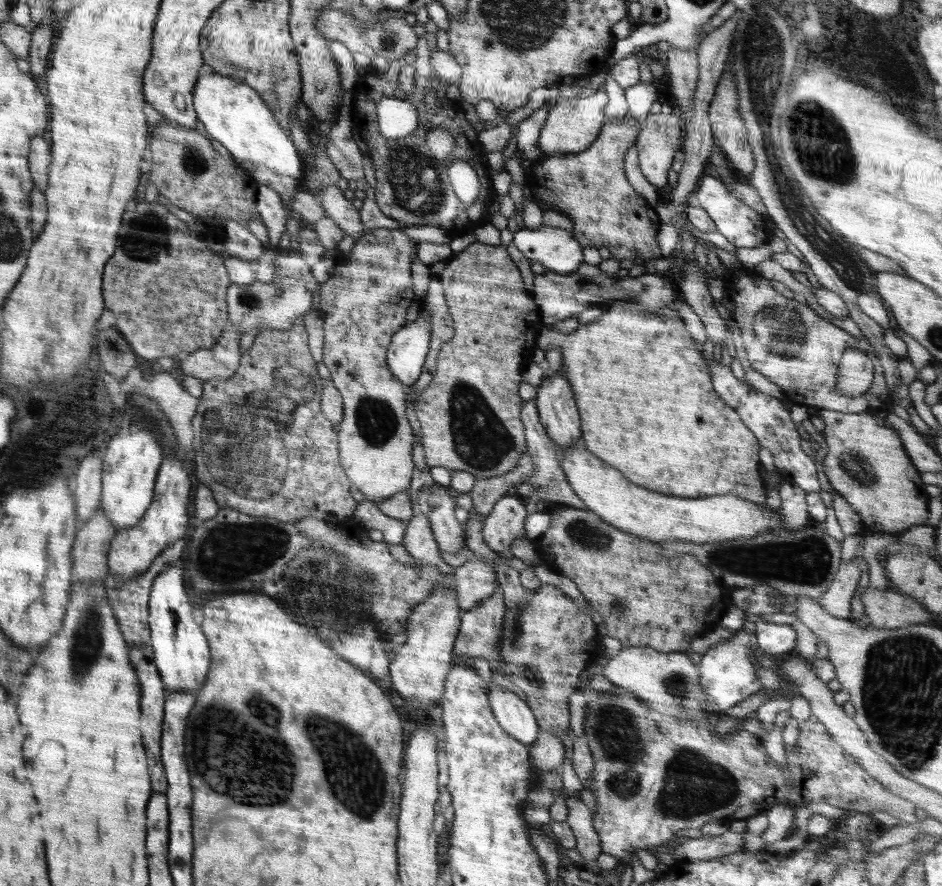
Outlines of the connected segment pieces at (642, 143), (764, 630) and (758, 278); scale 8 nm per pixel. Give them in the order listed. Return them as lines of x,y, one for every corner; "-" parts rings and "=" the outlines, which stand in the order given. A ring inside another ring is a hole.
674,110
672,113
648,114
642,119
641,129
635,140
638,152
638,165
645,180
660,189
667,184
668,172
672,167
674,155
682,150
684,141
684,120
682,115
=
758,619
756,626
756,646
762,654
778,655
792,652
797,644
794,627
=
742,274
738,282
734,284
734,308
732,318
737,322
741,330
742,344
746,351
746,358
750,366
763,374
768,380
780,386
796,405
806,405
811,409
826,409
827,411
838,411
843,413
872,413
884,409
890,405
890,392
887,389
885,376
881,362
874,347
866,339
858,339
852,334
840,329
838,326
823,319
804,304
790,300
774,290
770,280
760,274
-
848,349
858,349
869,355
875,373
870,388
858,396
846,396
842,394
835,384
837,383
837,370
842,355

